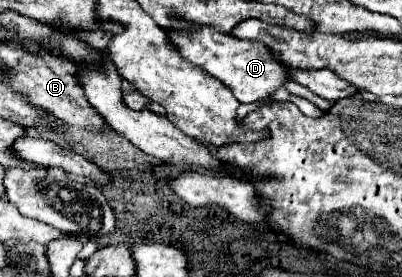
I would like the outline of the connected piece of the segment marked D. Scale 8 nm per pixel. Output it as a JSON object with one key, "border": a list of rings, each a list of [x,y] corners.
{"border":[[[194,27],[194,29],[182,29],[182,31],[170,31],[168,37],[180,45],[180,53],[184,59],[200,65],[206,69],[212,77],[222,81],[226,87],[232,89],[234,97],[240,103],[258,103],[272,97],[272,93],[290,81],[288,77],[288,65],[284,65],[280,59],[274,57],[270,47],[266,47],[260,41],[244,41],[236,39],[234,35],[218,33],[210,27]]]}

